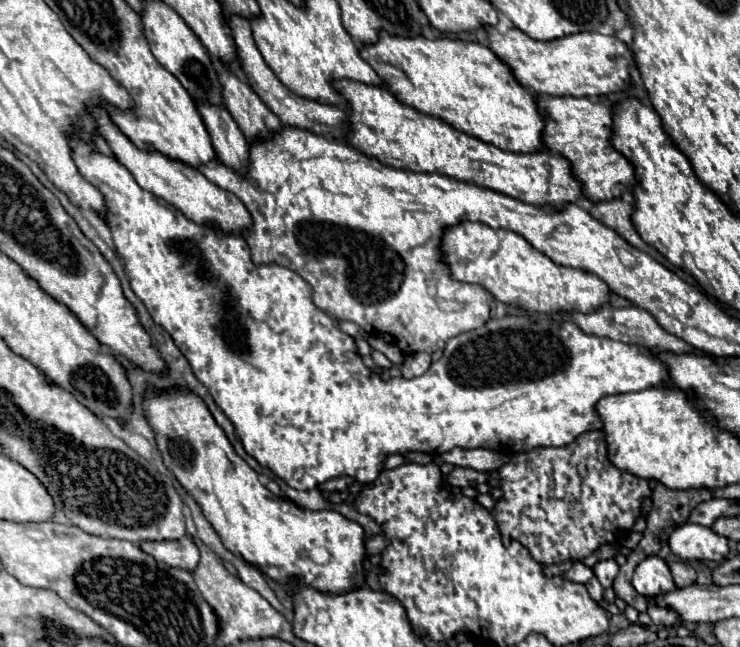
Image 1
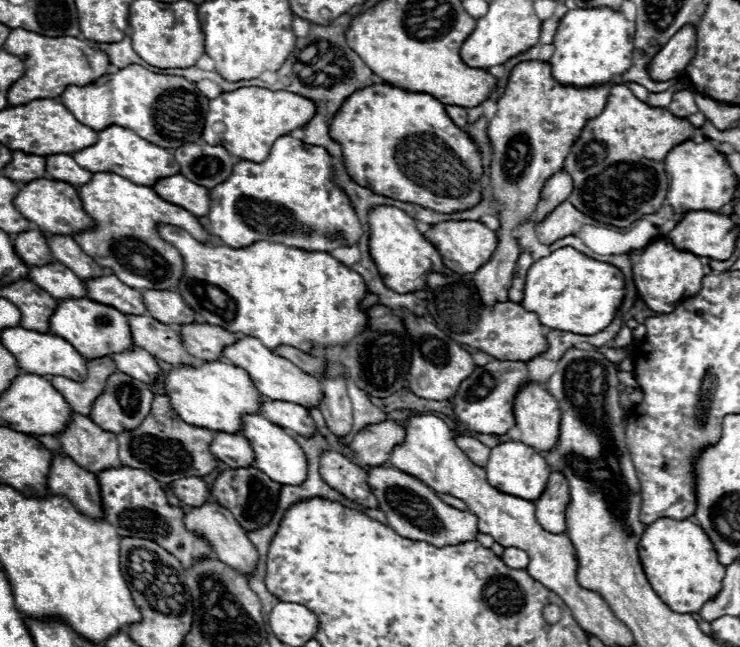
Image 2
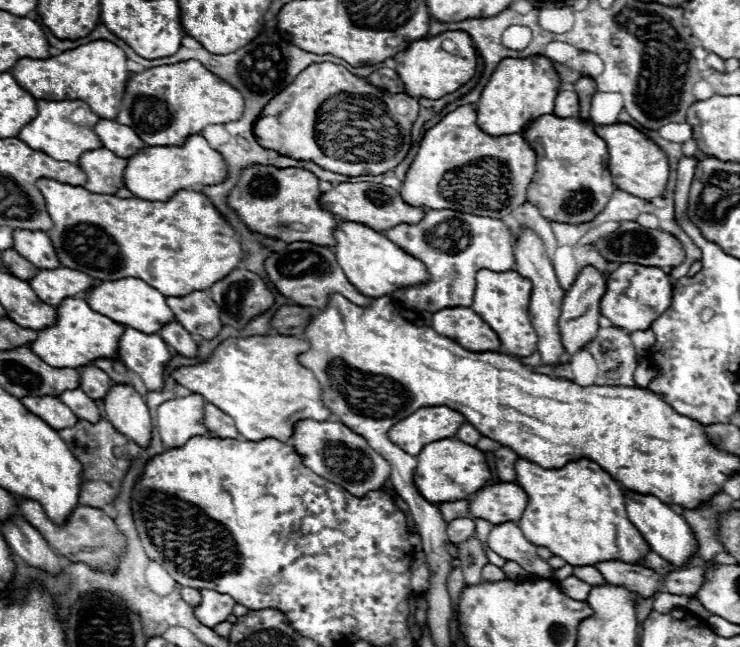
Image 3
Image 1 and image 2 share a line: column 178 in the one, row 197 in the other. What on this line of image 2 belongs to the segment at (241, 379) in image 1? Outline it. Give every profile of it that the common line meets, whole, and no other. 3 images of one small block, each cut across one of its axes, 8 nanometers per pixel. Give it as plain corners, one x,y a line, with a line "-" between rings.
280,136
270,156
264,162
242,160
234,166
232,176
210,190
210,224
212,234
218,236
226,246
246,248
252,242
278,242
290,248
302,248
310,252
332,252
340,246
354,246
362,238
364,230
356,216
356,210
346,192
332,182
334,168
328,150
312,146
292,136

